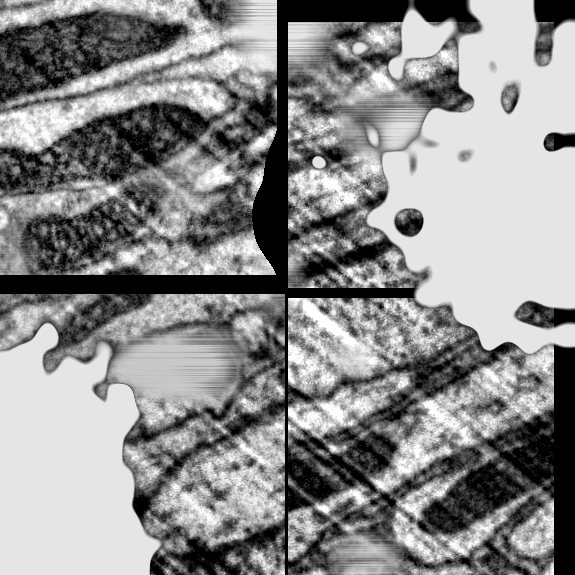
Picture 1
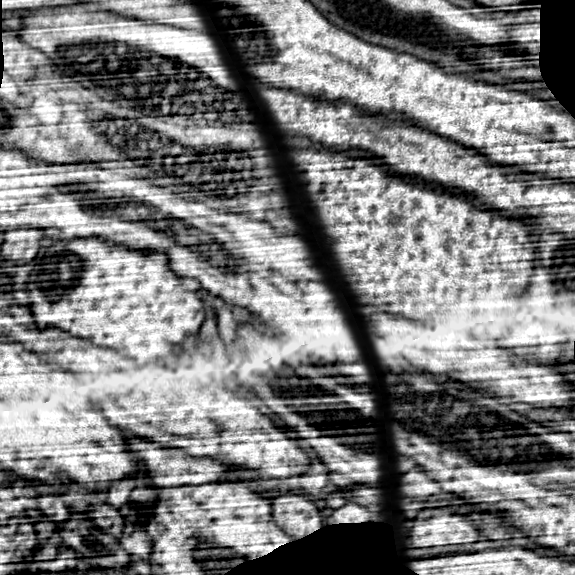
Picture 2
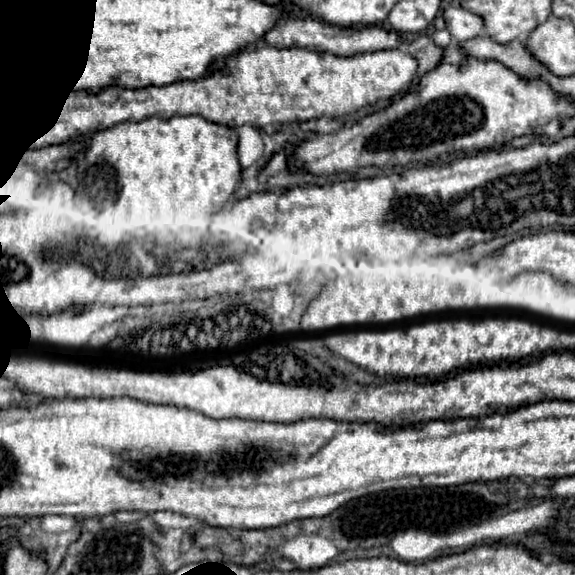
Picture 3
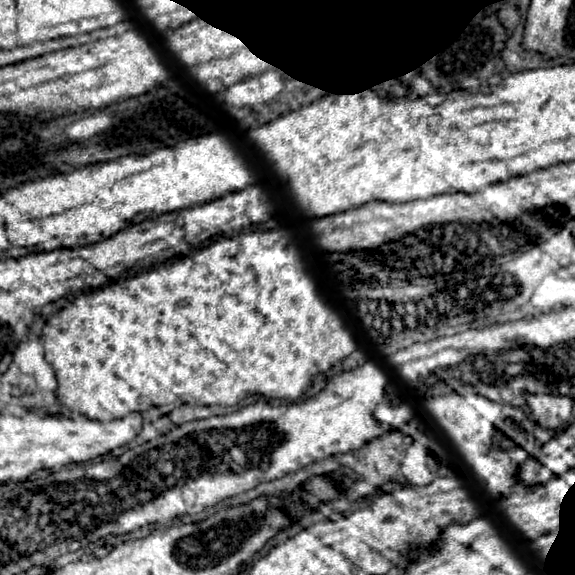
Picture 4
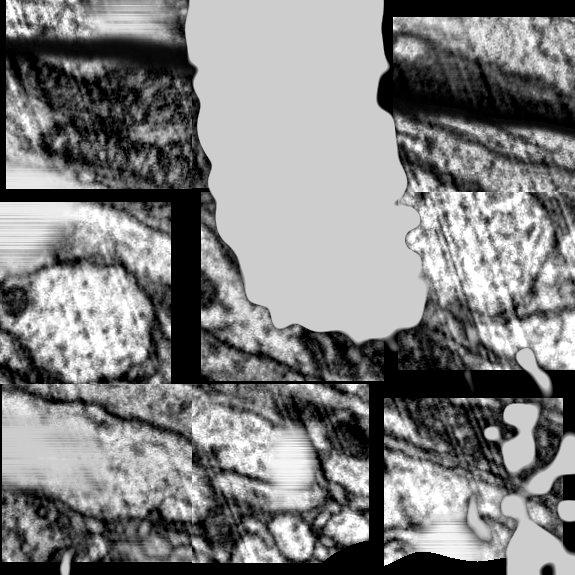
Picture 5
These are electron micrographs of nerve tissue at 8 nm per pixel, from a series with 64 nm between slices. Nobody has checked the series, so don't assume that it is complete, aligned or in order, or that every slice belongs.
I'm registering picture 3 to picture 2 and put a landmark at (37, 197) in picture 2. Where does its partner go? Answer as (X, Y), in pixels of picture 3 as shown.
(81, 248)

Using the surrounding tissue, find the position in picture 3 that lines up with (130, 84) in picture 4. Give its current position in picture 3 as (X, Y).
(488, 554)

